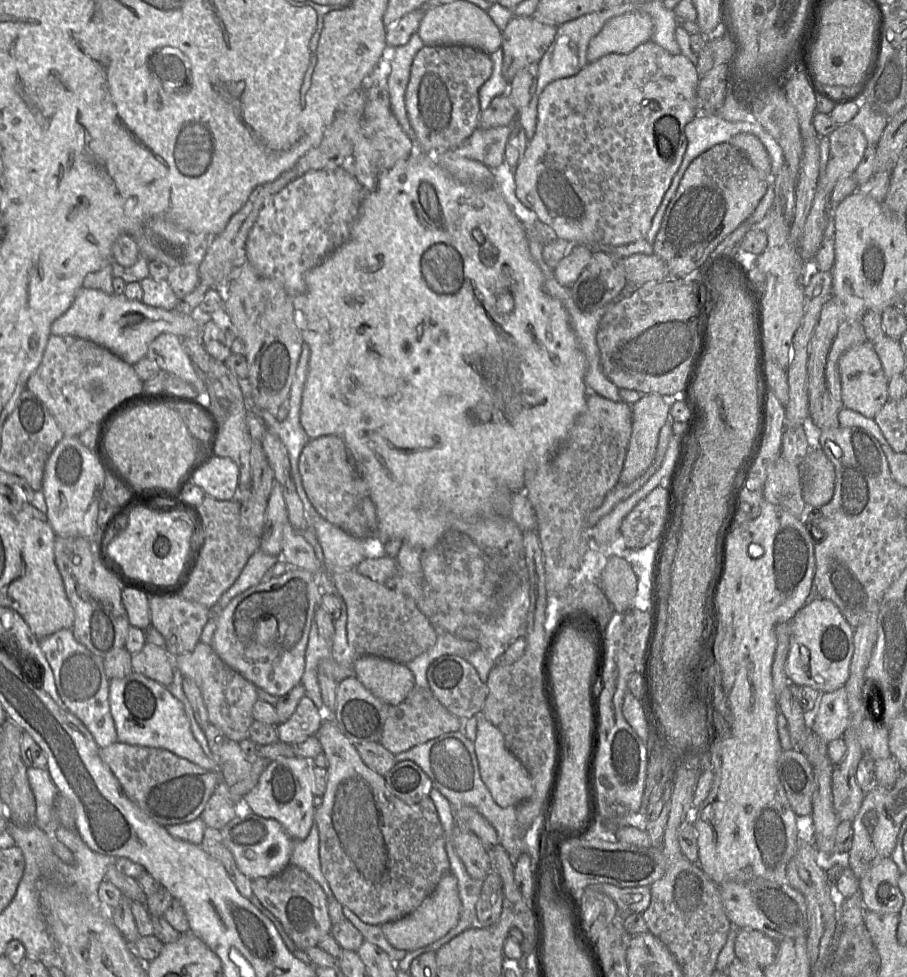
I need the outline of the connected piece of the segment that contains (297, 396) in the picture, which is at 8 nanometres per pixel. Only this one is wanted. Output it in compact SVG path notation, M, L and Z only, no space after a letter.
M303 341L295 376L288 397L284 401L284 405L287 408L286 418L278 422L268 411L258 411L258 415L265 421L266 428L278 436L287 450L292 478L304 506L305 503L308 503L308 499L300 476L299 459L303 448L309 442L309 438L301 426L300 410L308 372L309 357L309 346Z

